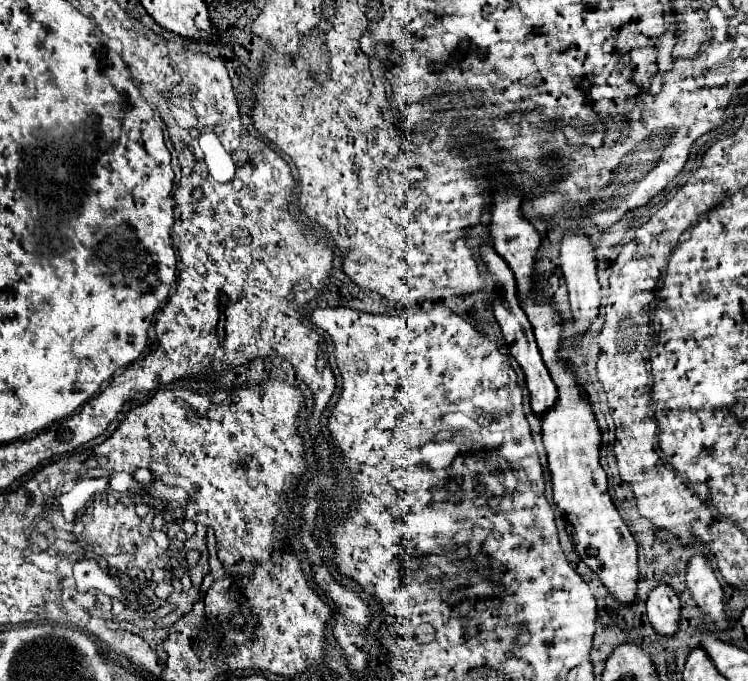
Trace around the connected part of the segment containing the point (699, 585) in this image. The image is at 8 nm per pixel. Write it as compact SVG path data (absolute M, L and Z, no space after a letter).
M695 555L687 565L687 587L693 595L693 601L697 607L711 617L711 621L719 629L727 629L729 621L725 615L725 597L723 589L709 565L709 561L703 555Z

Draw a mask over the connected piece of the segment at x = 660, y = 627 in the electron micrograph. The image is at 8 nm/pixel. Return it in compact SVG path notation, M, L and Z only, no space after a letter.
M659 583L647 599L647 617L649 623L653 625L655 633L671 637L679 631L679 621L681 621L681 603L679 597L675 595L675 591L665 585Z

